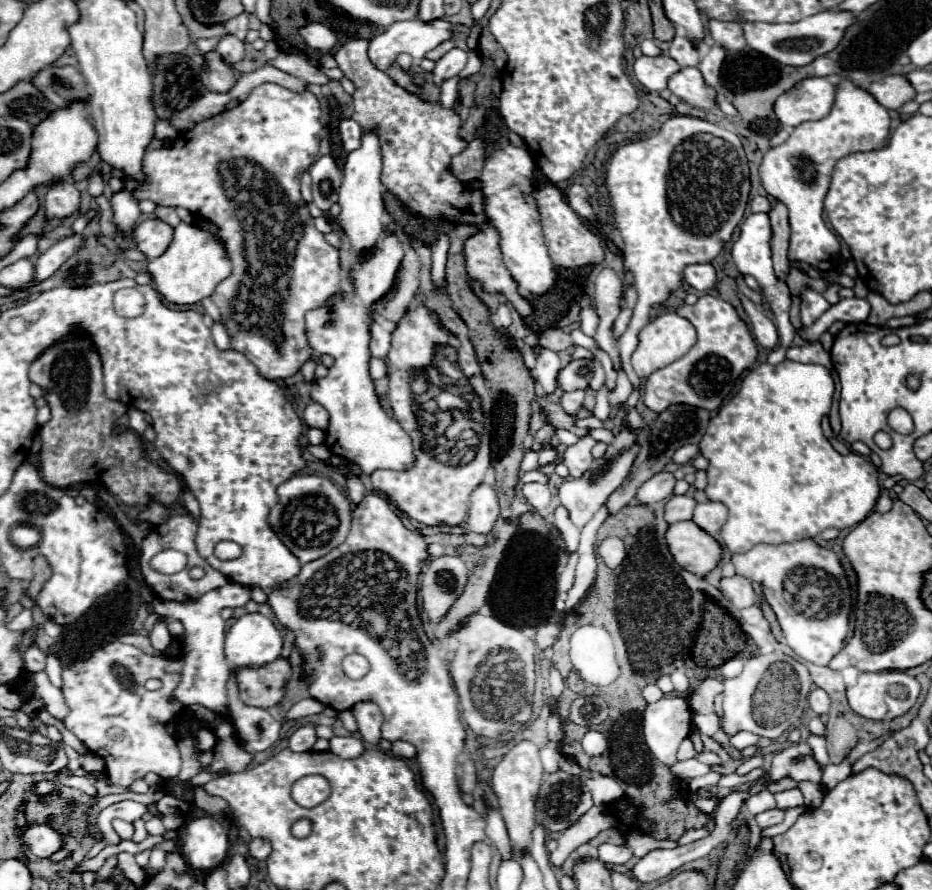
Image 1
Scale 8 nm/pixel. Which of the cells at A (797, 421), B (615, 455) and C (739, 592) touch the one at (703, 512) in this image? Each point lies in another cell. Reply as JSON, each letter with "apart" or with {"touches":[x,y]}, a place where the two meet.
{"A":{"touches":[727,512]},"B":"apart","C":"apart"}

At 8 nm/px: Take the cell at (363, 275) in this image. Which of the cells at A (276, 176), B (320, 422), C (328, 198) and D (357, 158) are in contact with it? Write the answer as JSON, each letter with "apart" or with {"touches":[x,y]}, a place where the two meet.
{"A":{"touches":[304,320]},"B":{"touches":[326,412]},"C":"apart","D":{"touches":[374,247]}}

